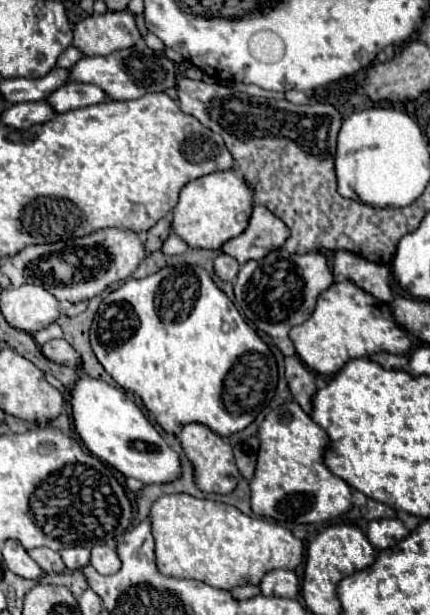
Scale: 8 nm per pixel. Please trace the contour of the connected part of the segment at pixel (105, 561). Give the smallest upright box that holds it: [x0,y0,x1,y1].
[90,545,120,575]

